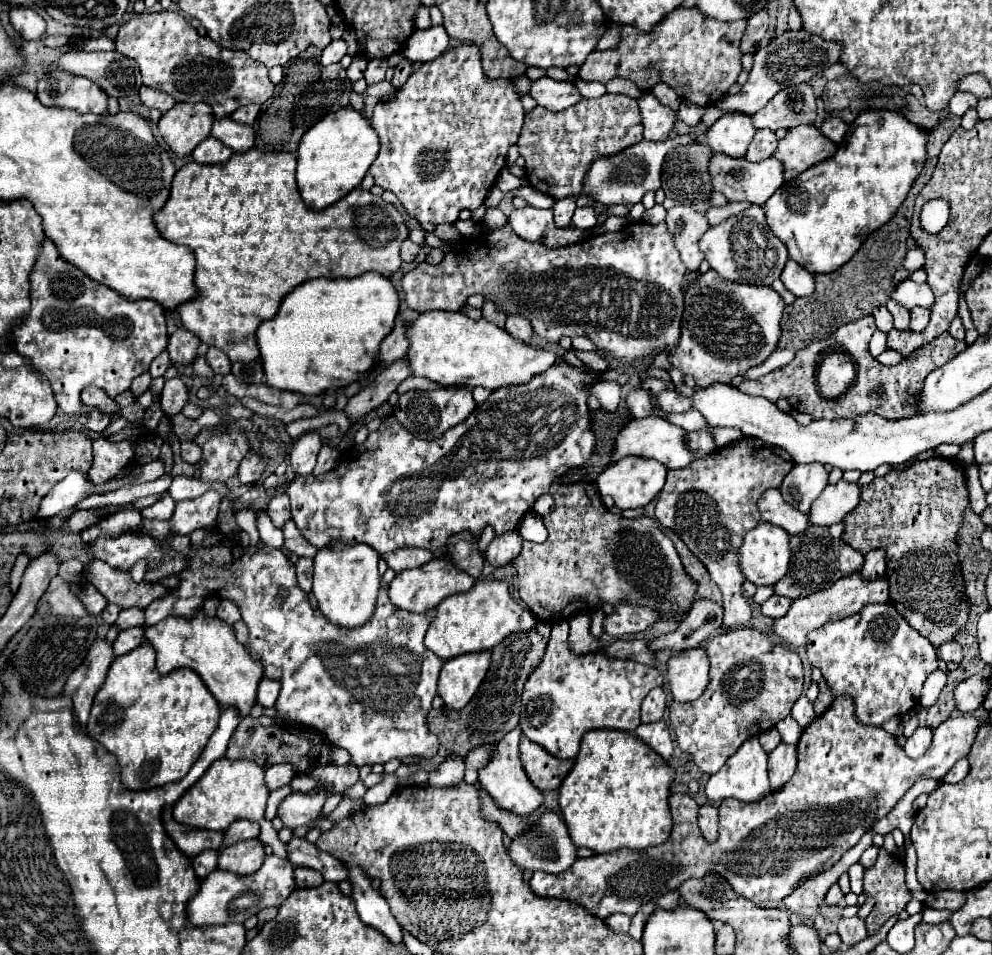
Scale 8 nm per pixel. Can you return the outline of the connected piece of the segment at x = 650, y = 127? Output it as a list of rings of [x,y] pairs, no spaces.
[[[646,91],[640,99],[640,113],[642,113],[642,125],[644,125],[644,139],[646,141],[666,141],[674,121],[676,121],[676,113],[662,105],[650,91]]]

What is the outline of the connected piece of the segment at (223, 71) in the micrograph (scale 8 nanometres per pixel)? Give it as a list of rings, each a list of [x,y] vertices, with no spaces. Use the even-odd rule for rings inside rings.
[[[174,11],[132,17],[118,31],[116,51],[138,63],[146,87],[164,89],[176,101],[208,103],[214,109],[216,119],[230,117],[242,105],[262,105],[274,95],[274,83],[262,63],[242,51],[222,49],[210,37],[198,35],[198,31]]]

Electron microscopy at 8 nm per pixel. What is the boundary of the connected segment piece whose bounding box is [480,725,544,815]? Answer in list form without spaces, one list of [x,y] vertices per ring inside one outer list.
[[[518,725],[498,743],[498,751],[494,753],[490,763],[480,769],[480,785],[494,797],[494,801],[498,801],[498,805],[502,805],[502,809],[510,809],[510,813],[518,813],[518,815],[532,815],[534,811],[538,811],[544,805],[544,795],[540,789],[536,789],[530,783],[530,779],[522,767],[520,749],[518,749],[520,737],[522,737],[522,731]]]

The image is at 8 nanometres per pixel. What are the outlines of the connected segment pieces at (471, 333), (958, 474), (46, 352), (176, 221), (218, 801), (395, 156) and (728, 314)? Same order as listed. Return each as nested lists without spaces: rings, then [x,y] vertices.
[[[430,311],[420,315],[414,323],[410,323],[408,339],[410,339],[408,359],[410,359],[412,373],[420,377],[428,377],[438,385],[466,385],[468,389],[484,387],[496,391],[508,385],[524,385],[532,377],[544,373],[548,367],[556,363],[556,353],[526,345],[524,341],[512,337],[510,333],[506,333],[506,329],[500,329],[498,325],[486,321],[484,317],[476,321],[464,315],[462,311]]]
[[[928,459],[914,463],[906,471],[890,471],[884,477],[874,477],[872,483],[862,485],[858,507],[846,515],[846,531],[842,539],[856,551],[868,553],[870,549],[886,549],[890,597],[896,611],[934,647],[952,641],[956,633],[966,625],[968,601],[964,595],[962,573],[958,571],[956,557],[956,533],[962,523],[962,513],[968,505],[968,491],[964,483],[964,467],[946,459]]]
[[[48,237],[42,239],[42,251],[38,253],[30,273],[30,301],[32,307],[28,317],[12,327],[14,349],[28,357],[32,365],[50,381],[56,403],[64,413],[78,413],[84,407],[80,401],[80,391],[88,385],[104,389],[110,399],[124,393],[130,389],[132,379],[146,373],[152,359],[156,359],[168,345],[164,309],[156,301],[128,301],[114,293],[110,287],[92,281],[78,267],[64,261]]]
[[[250,149],[246,153],[234,153],[220,165],[200,165],[192,161],[176,171],[170,199],[154,217],[164,239],[186,245],[196,255],[194,283],[200,297],[178,309],[182,325],[196,333],[202,343],[222,349],[230,361],[250,363],[260,357],[256,329],[262,321],[272,319],[278,313],[282,299],[304,281],[318,277],[358,277],[366,271],[390,277],[402,265],[400,245],[408,239],[410,231],[406,219],[392,203],[356,187],[334,205],[314,211],[304,205],[294,175],[296,155],[292,153],[262,153]]]
[[[222,757],[216,759],[210,769],[180,797],[172,809],[172,815],[178,823],[196,829],[226,829],[242,817],[250,821],[262,821],[268,793],[264,769],[256,761],[230,761]]]
[[[476,45],[448,49],[436,61],[424,63],[410,73],[408,81],[390,99],[378,101],[374,107],[372,127],[380,137],[380,153],[370,165],[374,183],[384,191],[392,191],[406,213],[428,233],[432,233],[436,225],[456,223],[462,209],[474,211],[484,203],[498,173],[504,169],[506,151],[516,143],[524,123],[520,97],[510,79],[490,81],[482,73],[480,49]]]
[[[716,271],[700,275],[684,293],[684,313],[680,339],[674,349],[668,351],[668,359],[674,367],[682,369],[684,375],[696,379],[696,387],[704,389],[712,383],[730,383],[734,377],[742,375],[746,369],[762,365],[778,347],[780,341],[780,319],[784,313],[784,301],[772,287],[756,287],[744,283],[730,283],[722,279]]]

